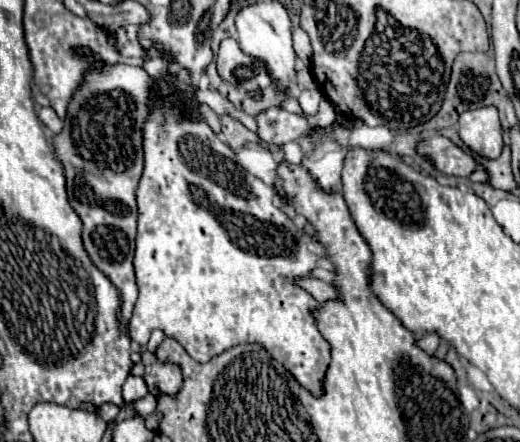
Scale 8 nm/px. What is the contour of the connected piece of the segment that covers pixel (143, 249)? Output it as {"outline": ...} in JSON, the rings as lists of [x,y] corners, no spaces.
{"outline":[[[158,79],[158,83],[152,87],[152,107],[150,107],[150,113],[148,113],[148,117],[144,121],[144,127],[142,127],[144,171],[142,171],[142,179],[140,179],[138,187],[136,187],[138,235],[136,235],[136,257],[134,257],[136,265],[134,265],[134,269],[136,269],[136,279],[138,279],[140,295],[138,295],[138,301],[134,305],[134,313],[132,313],[132,319],[130,319],[130,337],[132,337],[134,343],[146,345],[148,339],[150,339],[150,333],[154,329],[162,329],[166,333],[166,337],[174,337],[188,351],[188,355],[192,359],[200,361],[200,363],[210,361],[212,357],[224,353],[226,349],[230,349],[234,345],[240,345],[240,343],[260,343],[260,345],[264,345],[264,349],[268,349],[272,353],[272,357],[276,357],[276,361],[280,361],[296,377],[296,381],[300,385],[304,385],[308,391],[320,395],[322,393],[320,381],[324,379],[324,373],[326,373],[326,367],[328,367],[328,361],[330,361],[328,343],[324,341],[324,337],[316,329],[314,317],[310,315],[310,311],[320,307],[320,305],[316,303],[316,299],[312,299],[310,293],[306,293],[304,289],[292,285],[294,277],[304,277],[304,275],[308,275],[314,269],[318,257],[310,255],[306,245],[304,245],[304,255],[306,257],[294,257],[294,255],[298,255],[296,245],[298,245],[298,241],[302,237],[302,231],[292,223],[292,219],[288,215],[284,215],[278,207],[272,205],[272,197],[274,197],[272,187],[264,185],[256,177],[252,177],[252,183],[248,181],[248,173],[242,169],[240,163],[236,163],[234,151],[214,135],[214,131],[206,125],[206,121],[202,121],[202,119],[188,119],[184,115],[186,111],[190,111],[194,107],[196,107],[194,97],[190,93],[182,91],[172,81]]]}

